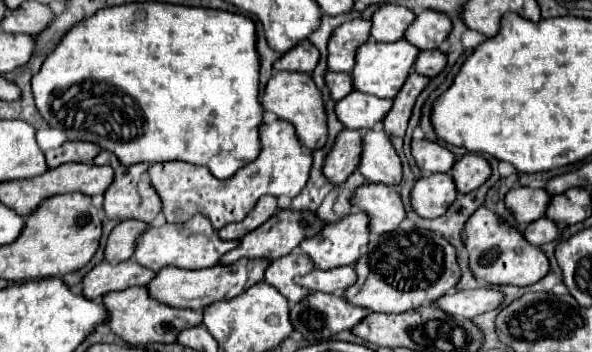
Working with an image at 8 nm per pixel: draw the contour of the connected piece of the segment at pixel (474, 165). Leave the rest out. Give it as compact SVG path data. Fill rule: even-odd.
M465 154L463 158L459 158L453 164L451 176L453 176L453 182L455 182L457 190L461 194L465 194L465 192L471 192L471 190L479 188L491 176L491 168L489 168L489 164L483 156Z

